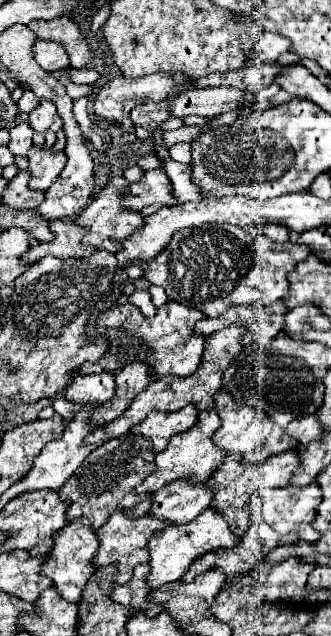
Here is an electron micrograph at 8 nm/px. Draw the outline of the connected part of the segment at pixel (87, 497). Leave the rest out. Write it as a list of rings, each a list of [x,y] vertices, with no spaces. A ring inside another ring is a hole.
[[[134,433],[110,439],[102,447],[94,449],[58,491],[60,499],[66,499],[70,503],[68,521],[86,515],[92,521],[94,529],[98,529],[116,509],[134,509],[134,517],[148,513],[154,493],[136,493],[136,487],[156,471],[154,455],[156,453],[152,451],[148,437]]]

